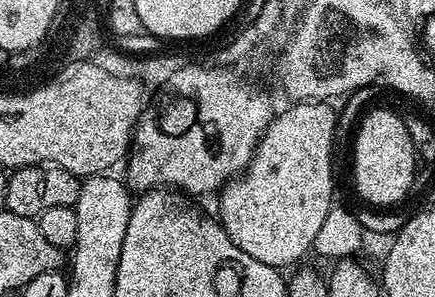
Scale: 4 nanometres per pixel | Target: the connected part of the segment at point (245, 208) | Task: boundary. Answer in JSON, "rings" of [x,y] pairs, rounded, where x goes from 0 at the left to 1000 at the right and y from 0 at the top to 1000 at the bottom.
{"rings":[[[692,340],[662,350],[651,384],[625,391],[618,428],[605,444],[577,545],[547,596],[522,613],[501,653],[501,741],[513,774],[591,886],[609,886],[644,912],[657,892],[678,899],[703,852],[717,848],[729,778],[747,724],[756,724],[770,650],[770,582],[761,572],[761,498],[770,488],[770,380],[752,340]]]}

